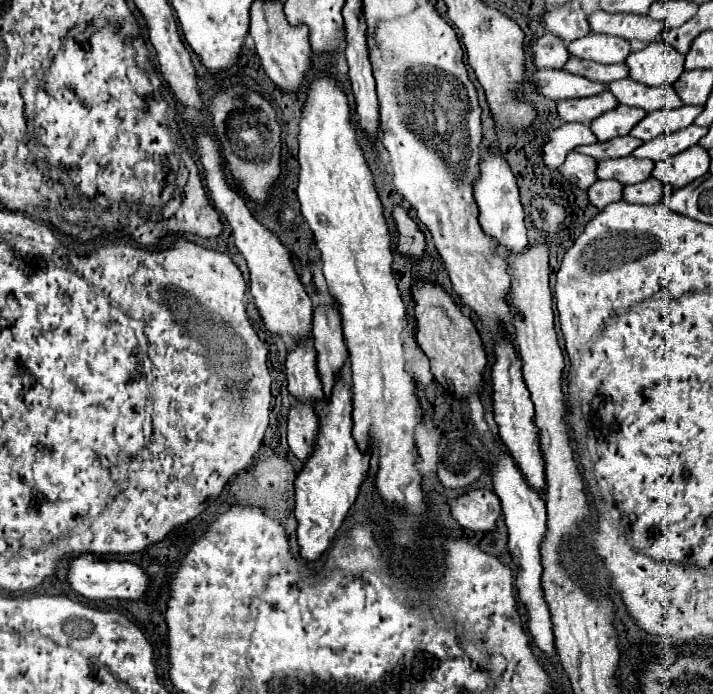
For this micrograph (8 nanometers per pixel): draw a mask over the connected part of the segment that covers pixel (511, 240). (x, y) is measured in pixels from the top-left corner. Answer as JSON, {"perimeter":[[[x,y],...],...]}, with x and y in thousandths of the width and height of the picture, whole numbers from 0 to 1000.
{"perimeter":[[[684,213],[673,228],[673,256],[665,259],[665,288],[673,303],[673,323],[679,334],[698,346],[712,363],[732,363],[741,354],[738,323],[735,323],[735,300],[729,291],[727,262],[718,251],[707,222],[701,213]]]}

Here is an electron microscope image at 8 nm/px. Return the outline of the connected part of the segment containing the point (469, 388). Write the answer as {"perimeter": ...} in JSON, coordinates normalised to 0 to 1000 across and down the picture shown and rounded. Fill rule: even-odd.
{"perimeter":[[[583,403],[578,409],[578,432],[583,452],[583,490],[603,519],[603,533],[612,550],[617,550],[642,576],[654,573],[665,562],[670,565],[676,559],[676,536],[684,519],[662,461],[645,447],[645,441],[620,412],[603,403]]]}

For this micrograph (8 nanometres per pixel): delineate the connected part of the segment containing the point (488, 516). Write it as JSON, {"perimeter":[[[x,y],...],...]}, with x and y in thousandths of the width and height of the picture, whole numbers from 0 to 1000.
{"perimeter":[[[659,706],[628,723],[634,746],[656,764],[684,767],[701,744],[701,720],[690,706]]]}

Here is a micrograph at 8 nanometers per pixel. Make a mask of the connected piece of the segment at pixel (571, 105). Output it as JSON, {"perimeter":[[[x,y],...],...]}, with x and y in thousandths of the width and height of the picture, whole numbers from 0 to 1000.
{"perimeter":[[[850,130],[825,141],[805,141],[783,147],[783,164],[791,176],[827,176],[842,164],[867,153],[867,144]]]}

